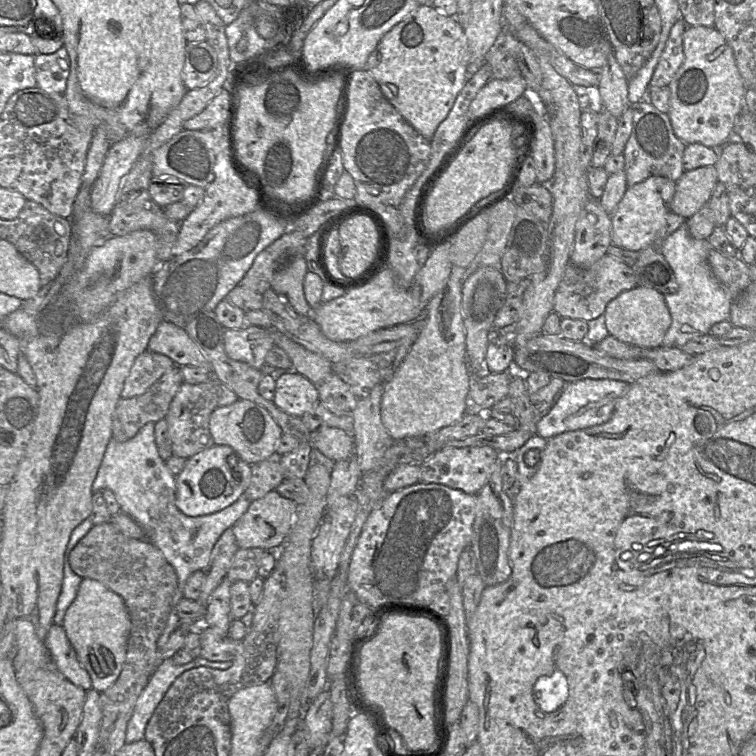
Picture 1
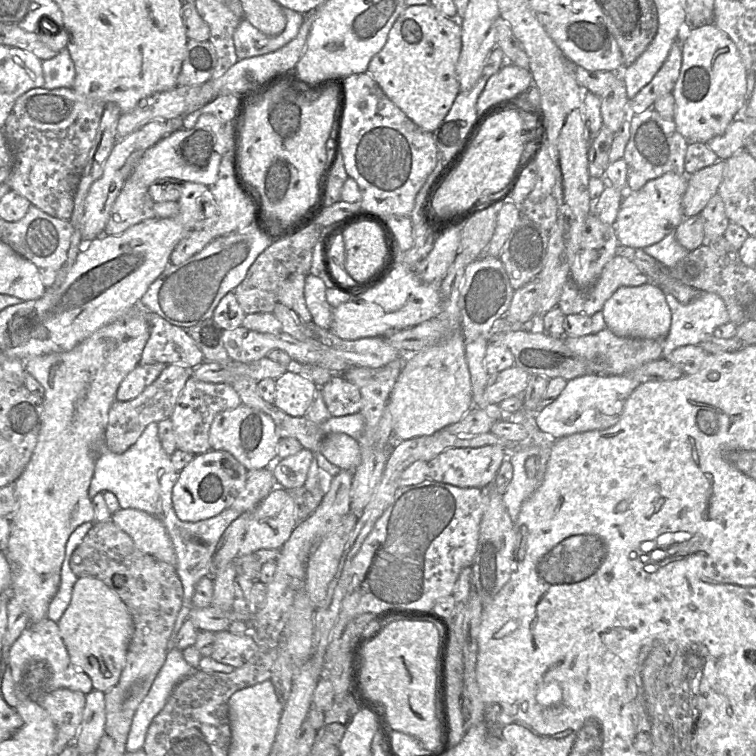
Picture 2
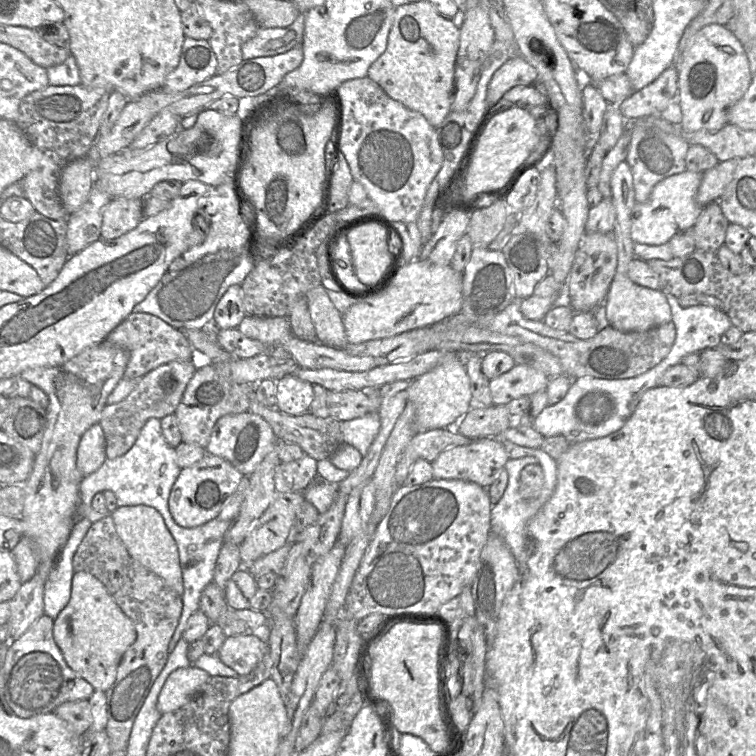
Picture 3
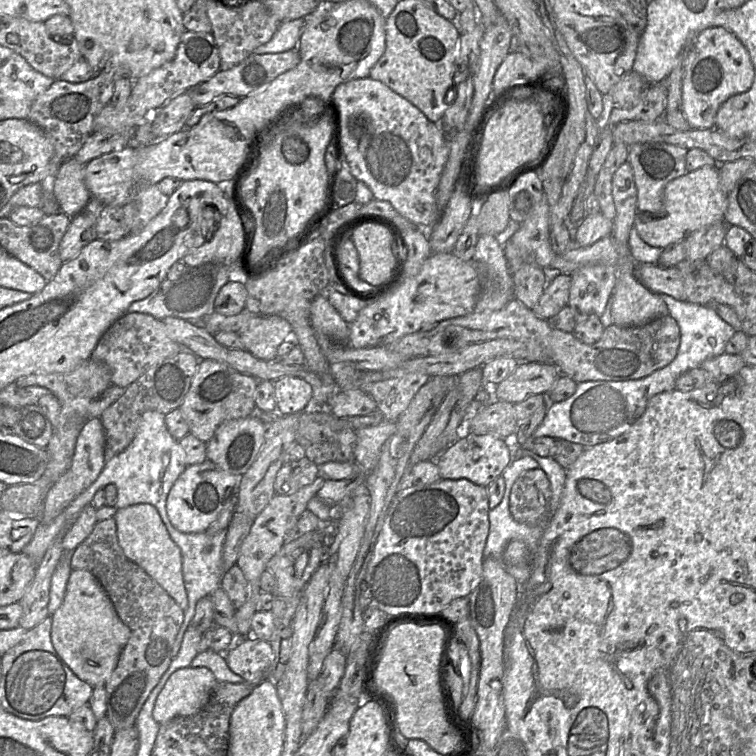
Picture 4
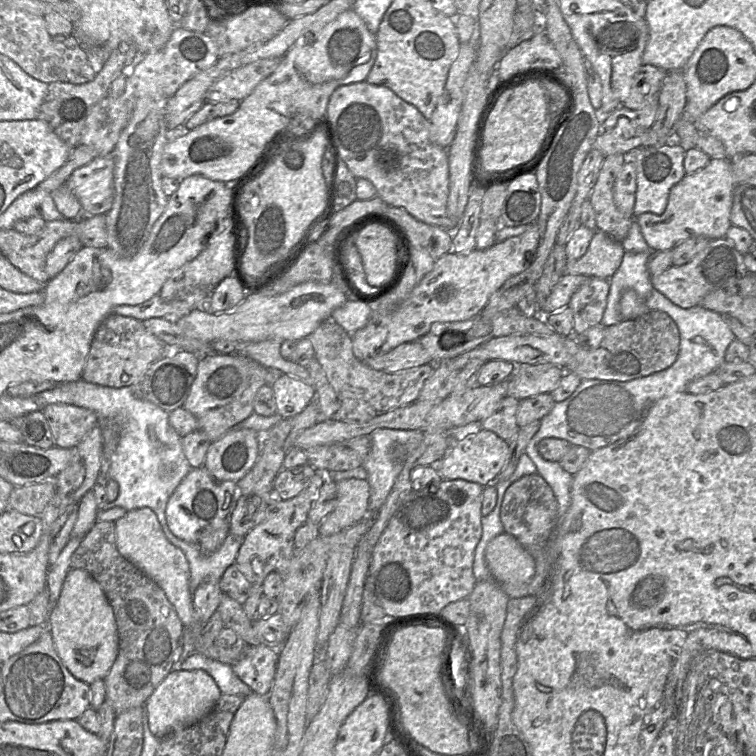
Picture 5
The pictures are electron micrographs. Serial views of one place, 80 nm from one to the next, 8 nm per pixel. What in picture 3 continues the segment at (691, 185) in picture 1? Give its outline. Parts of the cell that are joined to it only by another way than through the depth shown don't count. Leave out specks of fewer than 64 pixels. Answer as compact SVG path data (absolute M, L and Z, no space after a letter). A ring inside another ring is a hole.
M739 159L722 162L702 174L702 181L696 194L696 202L705 207L711 202L718 201L733 179Z

